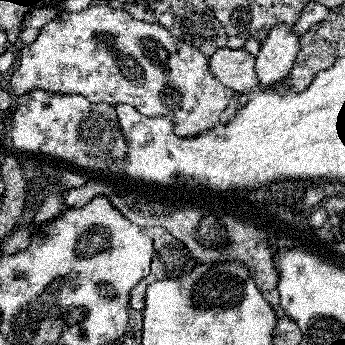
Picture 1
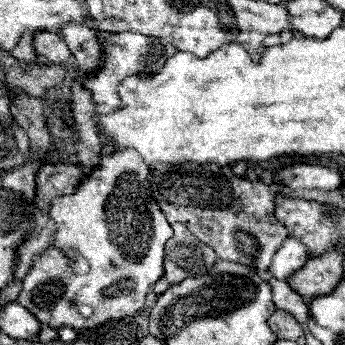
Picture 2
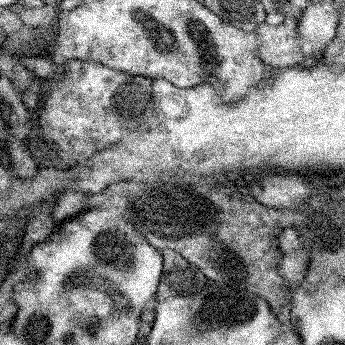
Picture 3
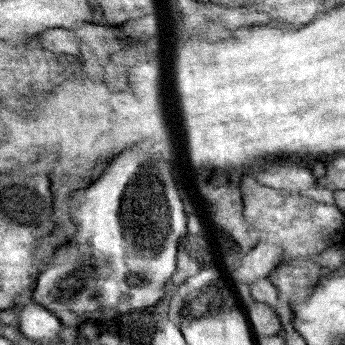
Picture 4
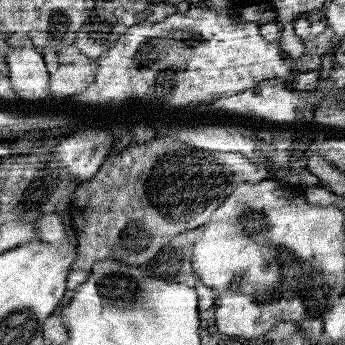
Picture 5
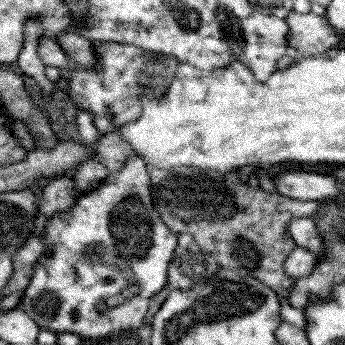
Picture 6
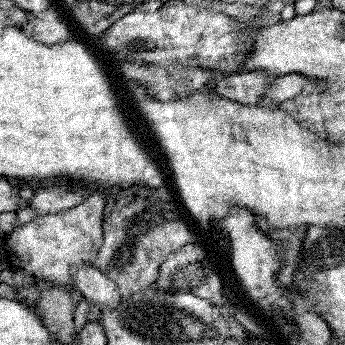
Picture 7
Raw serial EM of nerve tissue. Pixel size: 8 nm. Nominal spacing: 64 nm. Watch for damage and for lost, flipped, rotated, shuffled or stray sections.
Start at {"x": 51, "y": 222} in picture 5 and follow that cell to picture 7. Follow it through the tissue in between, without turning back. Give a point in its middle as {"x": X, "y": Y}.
{"x": 99, "y": 292}

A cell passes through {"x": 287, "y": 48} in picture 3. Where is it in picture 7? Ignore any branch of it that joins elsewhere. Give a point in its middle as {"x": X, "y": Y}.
{"x": 50, "y": 26}

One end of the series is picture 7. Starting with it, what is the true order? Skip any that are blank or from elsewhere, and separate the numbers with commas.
7, 4, 2, 6, 3, 1, 5

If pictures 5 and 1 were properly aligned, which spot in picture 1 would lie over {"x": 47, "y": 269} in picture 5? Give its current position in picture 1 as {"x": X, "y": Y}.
{"x": 297, "y": 269}

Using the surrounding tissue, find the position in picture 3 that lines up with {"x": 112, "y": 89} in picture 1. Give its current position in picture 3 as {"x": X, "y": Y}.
{"x": 148, "y": 62}

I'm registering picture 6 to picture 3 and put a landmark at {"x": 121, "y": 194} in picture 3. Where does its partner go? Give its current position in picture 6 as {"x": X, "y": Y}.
{"x": 138, "y": 173}

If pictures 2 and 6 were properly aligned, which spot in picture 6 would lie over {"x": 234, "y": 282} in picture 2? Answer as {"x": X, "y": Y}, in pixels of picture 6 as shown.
{"x": 237, "y": 295}

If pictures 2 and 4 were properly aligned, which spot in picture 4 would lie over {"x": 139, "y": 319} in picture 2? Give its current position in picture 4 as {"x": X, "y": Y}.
{"x": 160, "y": 309}

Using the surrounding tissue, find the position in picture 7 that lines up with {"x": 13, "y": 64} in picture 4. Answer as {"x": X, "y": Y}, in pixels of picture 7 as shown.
{"x": 341, "y": 108}

